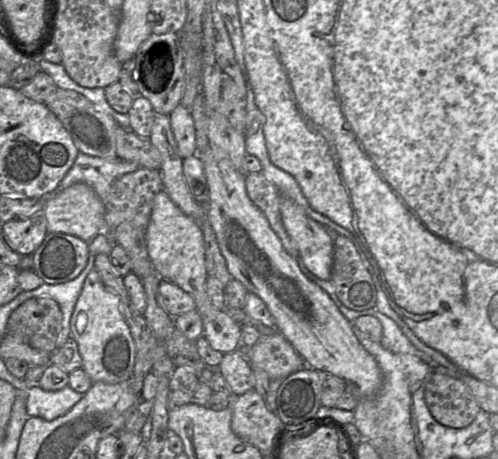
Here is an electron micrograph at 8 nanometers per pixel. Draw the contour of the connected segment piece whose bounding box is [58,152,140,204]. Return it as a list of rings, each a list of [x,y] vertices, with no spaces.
[[[79,152],[73,165],[60,182],[59,189],[82,182],[91,186],[105,204],[111,184],[120,176],[136,171],[140,166],[122,159],[107,160]]]

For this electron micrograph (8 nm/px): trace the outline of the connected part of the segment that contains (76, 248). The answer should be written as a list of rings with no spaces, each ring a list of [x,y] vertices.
[[[48,233],[32,254],[32,270],[46,284],[75,279],[86,267],[89,242],[64,233]]]

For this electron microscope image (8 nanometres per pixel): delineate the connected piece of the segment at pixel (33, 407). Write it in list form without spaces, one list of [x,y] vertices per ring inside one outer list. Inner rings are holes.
[[[68,385],[57,391],[47,391],[39,386],[30,387],[25,392],[27,415],[52,421],[70,411],[83,395]]]

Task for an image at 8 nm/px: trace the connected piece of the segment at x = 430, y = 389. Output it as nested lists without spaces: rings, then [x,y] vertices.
[[[443,367],[432,370],[428,376],[425,402],[437,422],[455,429],[471,424],[481,409],[459,376],[451,376]]]

